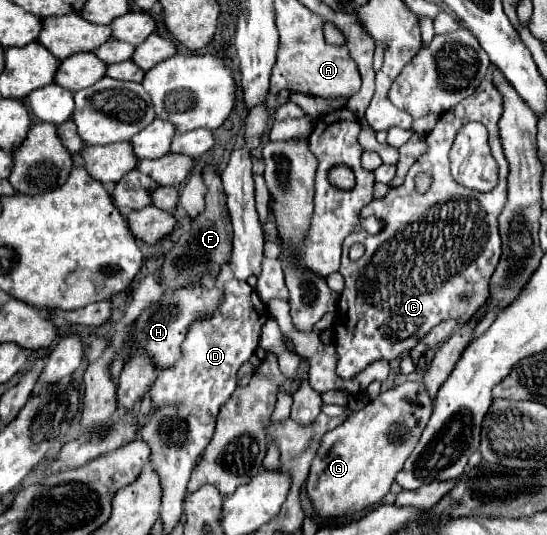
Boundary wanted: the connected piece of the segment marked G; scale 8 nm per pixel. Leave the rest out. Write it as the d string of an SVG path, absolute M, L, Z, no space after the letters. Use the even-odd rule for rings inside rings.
M405 381L385 393L379 393L379 397L375 397L369 405L355 411L349 419L345 419L333 431L325 433L325 437L321 439L319 451L313 459L307 483L305 483L307 495L315 509L315 516L327 518L327 513L334 513L330 514L328 518L342 518L348 513L369 511L375 505L379 505L383 501L383 497L389 493L389 489L395 481L395 475L399 473L399 469L403 467L403 463L407 461L407 457L419 443L419 437L421 437L429 417L431 417L431 399L429 399L423 383Z

